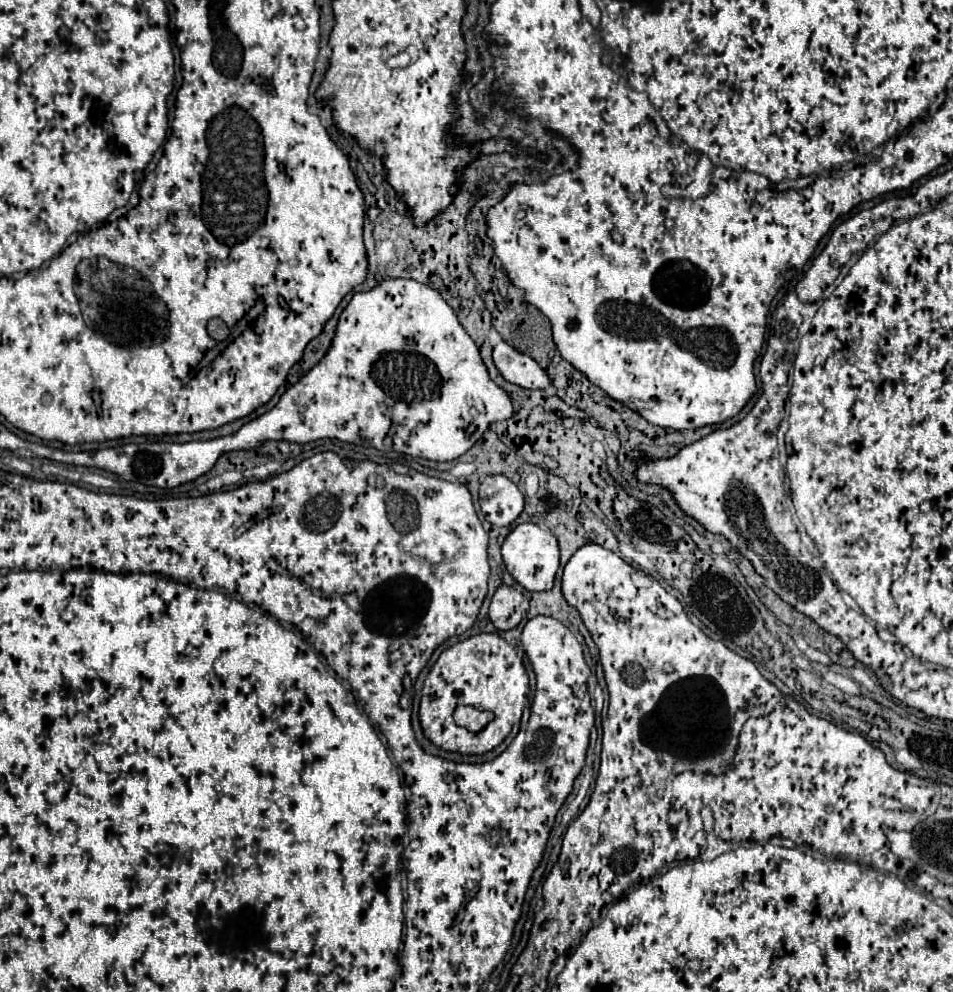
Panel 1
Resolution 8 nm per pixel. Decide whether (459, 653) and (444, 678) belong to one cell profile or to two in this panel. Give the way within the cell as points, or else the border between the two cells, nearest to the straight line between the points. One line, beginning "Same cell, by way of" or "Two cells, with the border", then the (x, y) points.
Same cell, by way of (458, 669)

